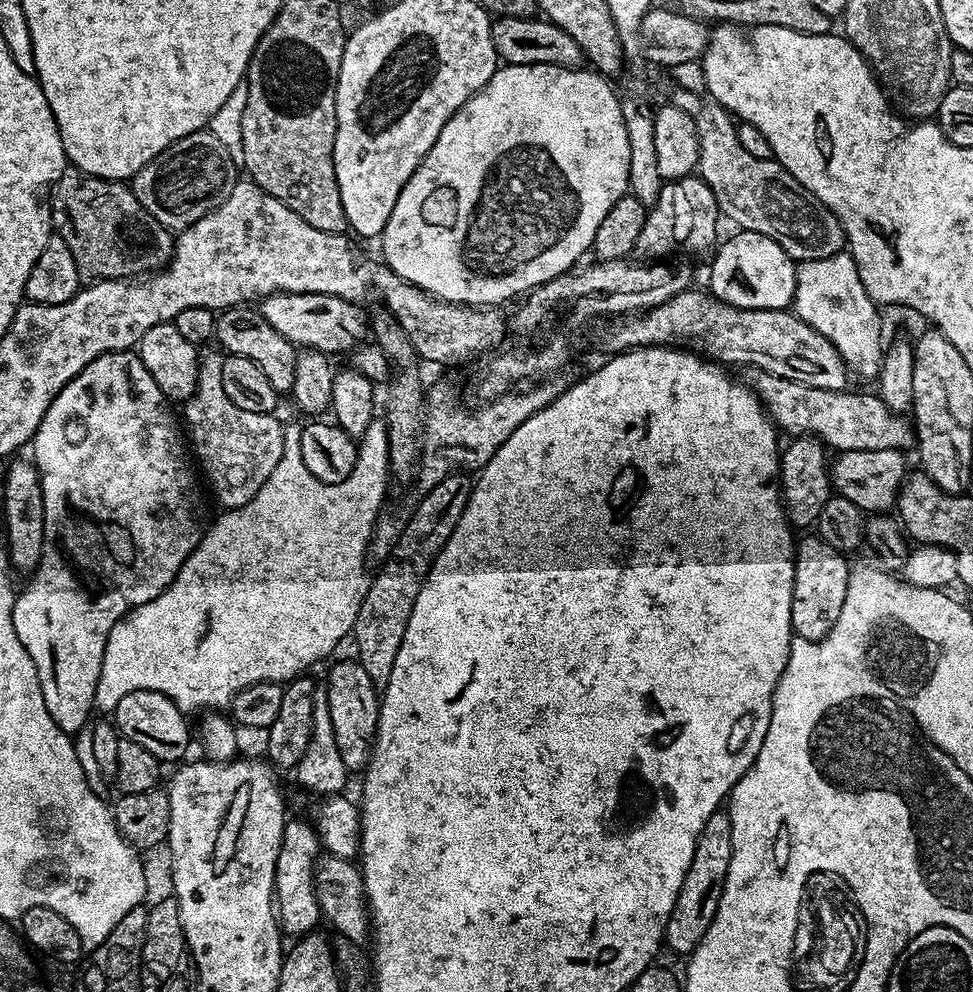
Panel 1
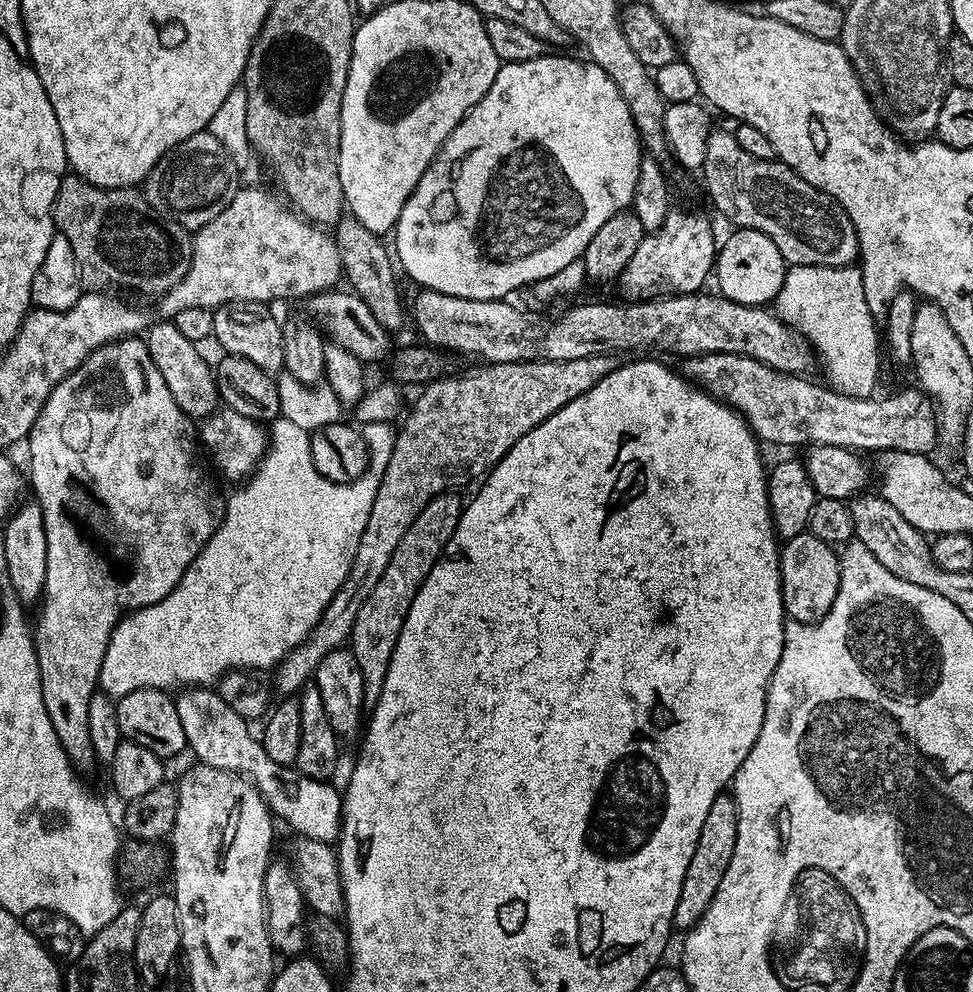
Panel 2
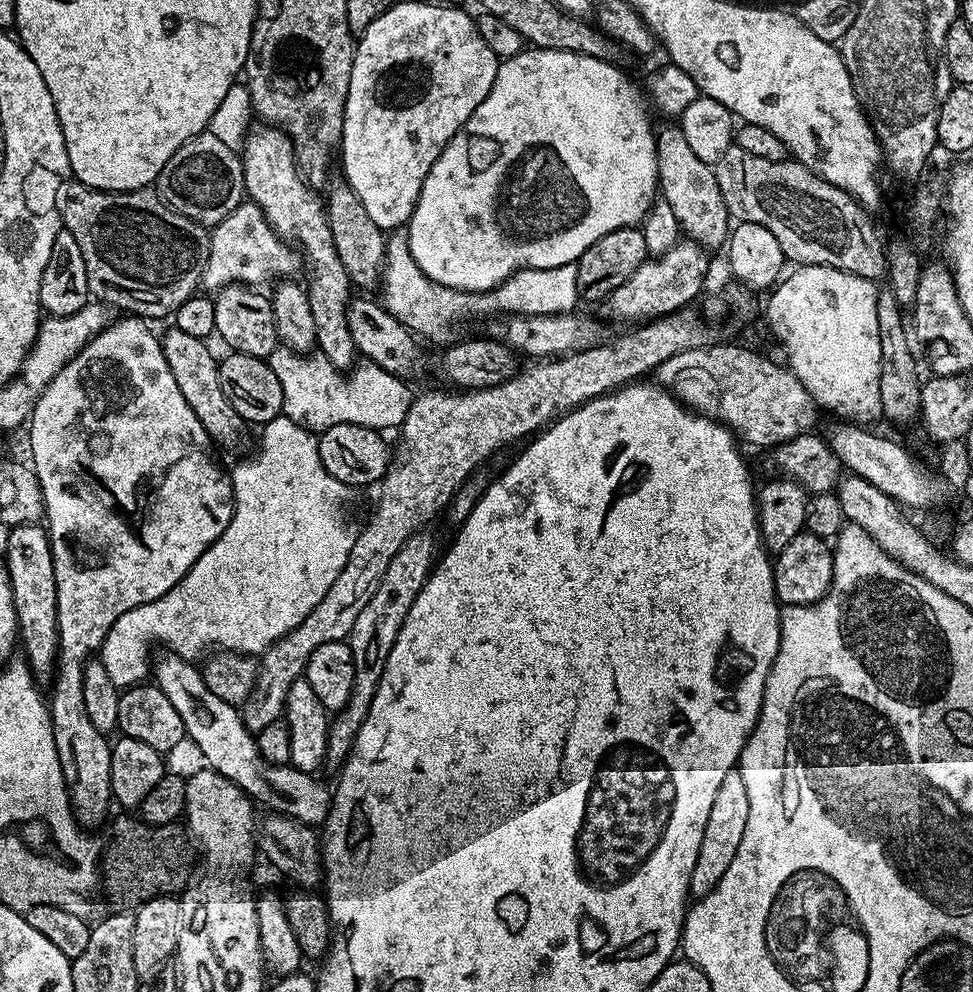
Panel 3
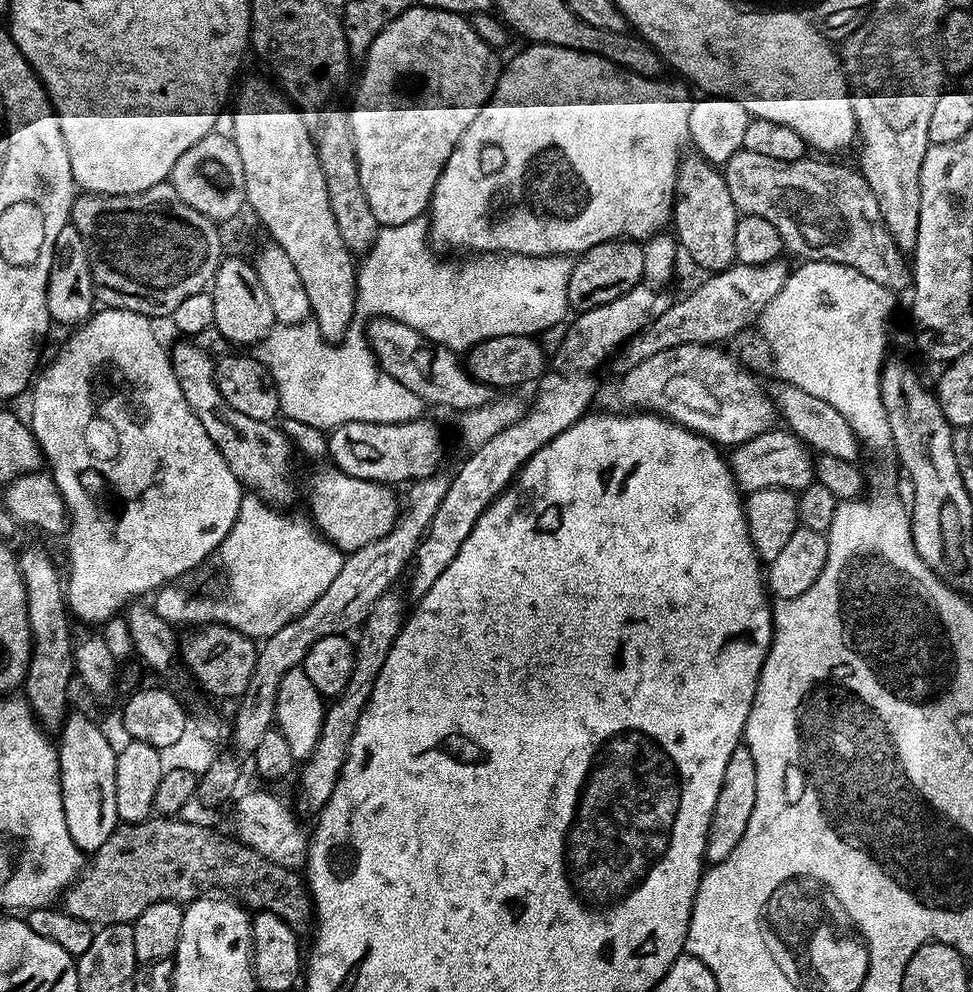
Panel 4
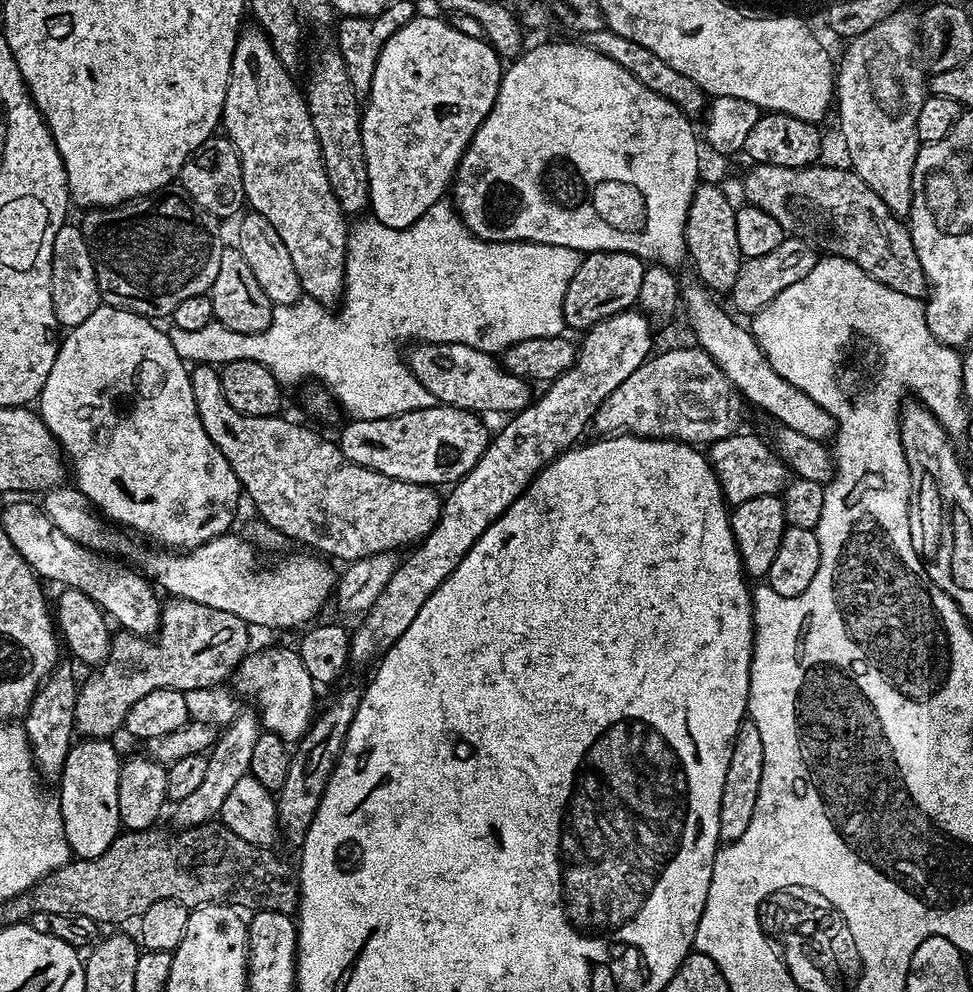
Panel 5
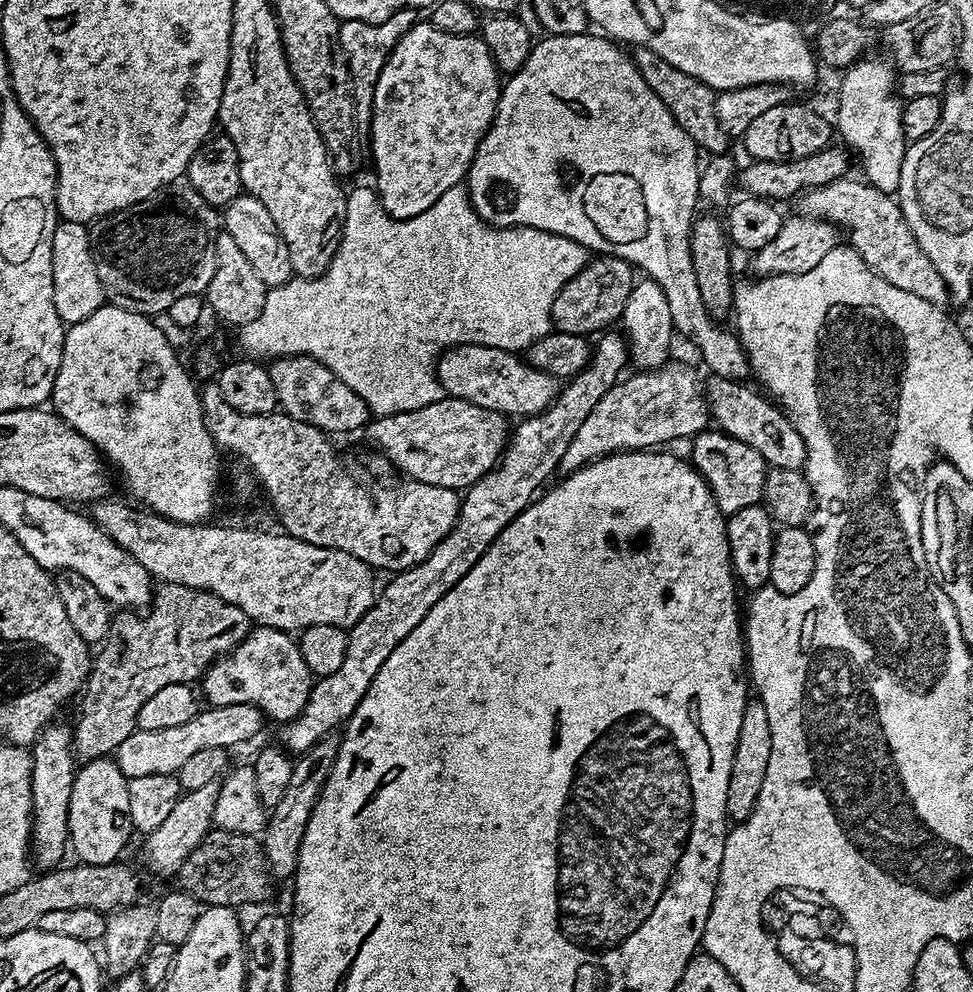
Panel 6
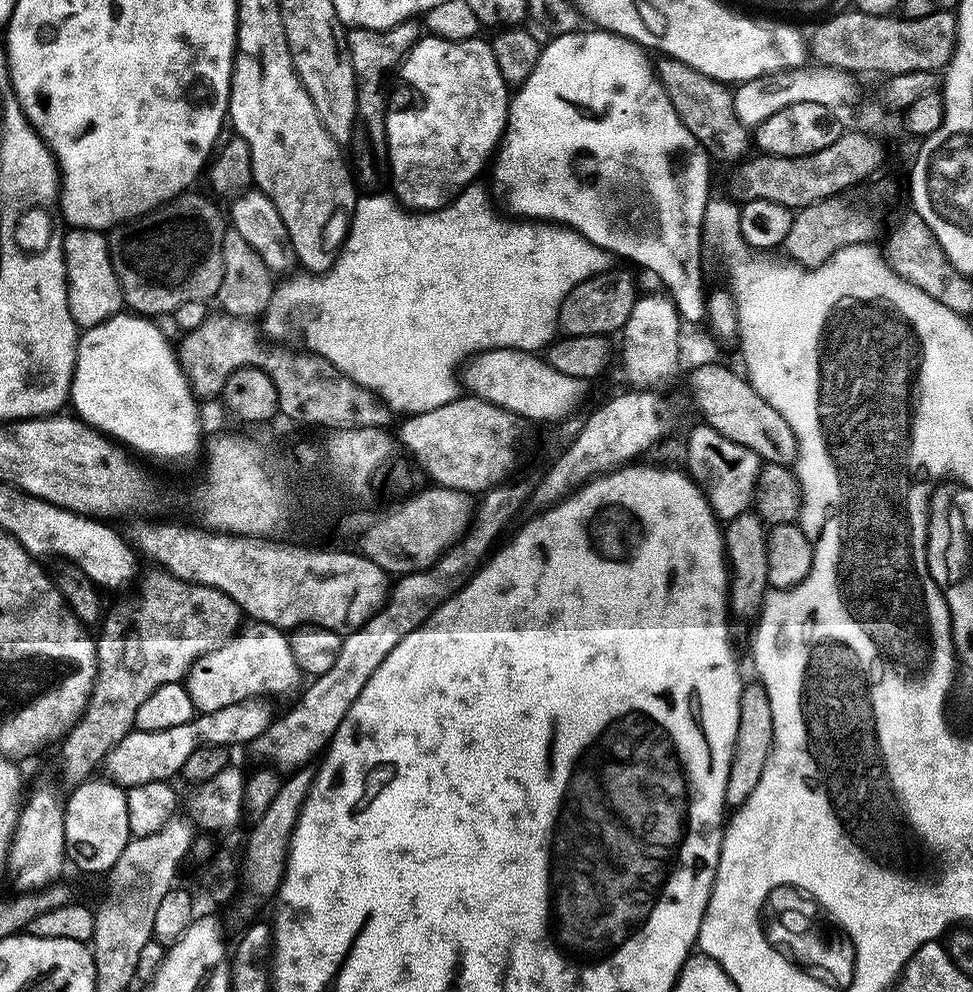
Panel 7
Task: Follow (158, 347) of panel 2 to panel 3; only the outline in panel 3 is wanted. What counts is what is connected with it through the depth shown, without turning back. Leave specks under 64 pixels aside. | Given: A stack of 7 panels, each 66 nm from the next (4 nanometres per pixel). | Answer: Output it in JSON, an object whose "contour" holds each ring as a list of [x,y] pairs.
{"contour":[[[175,326],[169,327],[168,333],[163,333],[162,343],[166,356],[166,366],[170,366],[170,374],[174,374],[174,382],[178,382],[178,390],[182,390],[182,398],[186,398],[186,402],[190,402],[190,410],[194,410],[194,414],[198,414],[198,422],[202,422],[202,426],[217,445],[238,443],[240,431],[246,428],[246,422],[238,414],[238,410],[234,410],[234,406],[230,406],[226,394],[222,394],[222,386],[218,382],[220,365],[217,357],[212,357],[211,350],[206,346],[208,344],[203,339],[186,334],[185,331]]]}

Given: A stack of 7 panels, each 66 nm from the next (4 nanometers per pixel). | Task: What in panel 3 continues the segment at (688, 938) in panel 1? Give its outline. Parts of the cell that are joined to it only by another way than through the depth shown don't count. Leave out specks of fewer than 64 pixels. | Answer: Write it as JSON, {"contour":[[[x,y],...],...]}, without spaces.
{"contour":[[[738,770],[730,771],[722,778],[718,794],[714,794],[714,803],[710,806],[710,815],[706,817],[706,830],[702,830],[702,846],[698,846],[698,862],[694,862],[694,874],[690,874],[689,893],[699,898],[710,894],[722,882],[738,846],[742,843],[742,834],[746,834],[746,817],[750,814],[750,798],[746,795],[746,782]]]}

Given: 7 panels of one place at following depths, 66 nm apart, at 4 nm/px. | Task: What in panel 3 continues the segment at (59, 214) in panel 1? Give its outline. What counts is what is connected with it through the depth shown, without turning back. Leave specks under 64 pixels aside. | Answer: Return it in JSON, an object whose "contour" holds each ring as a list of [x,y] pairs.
{"contour":[[[66,182],[56,192],[56,208],[60,212],[63,231],[74,234],[74,239],[77,240],[78,246],[82,250],[82,262],[86,262],[88,291],[99,303],[107,306],[109,309],[121,308],[124,311],[121,313],[131,314],[136,318],[147,318],[149,321],[152,321],[158,319],[159,316],[171,317],[187,299],[197,295],[204,279],[204,267],[208,261],[209,229],[203,224],[178,214],[173,208],[169,208],[155,191],[148,188],[139,188],[133,192],[100,192],[96,188],[91,188],[79,182]]]}

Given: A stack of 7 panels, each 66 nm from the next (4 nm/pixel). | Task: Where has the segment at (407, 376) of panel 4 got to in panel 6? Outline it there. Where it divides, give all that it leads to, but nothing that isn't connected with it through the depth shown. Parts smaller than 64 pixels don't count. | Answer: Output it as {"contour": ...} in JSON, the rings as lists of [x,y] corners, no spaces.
{"contour":[[[463,344],[451,349],[445,356],[448,357],[434,368],[441,389],[449,397],[465,400],[486,410],[503,412],[505,417],[536,416],[547,411],[558,396],[556,377],[538,370],[517,353],[481,344]]]}

